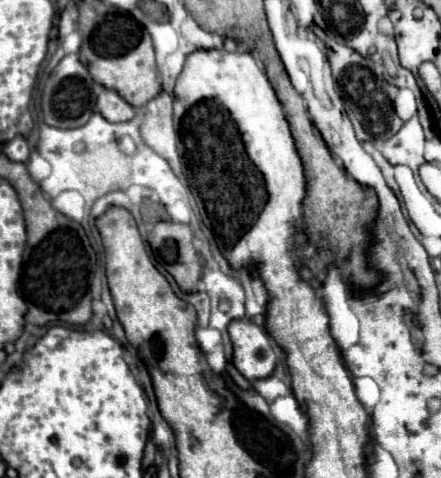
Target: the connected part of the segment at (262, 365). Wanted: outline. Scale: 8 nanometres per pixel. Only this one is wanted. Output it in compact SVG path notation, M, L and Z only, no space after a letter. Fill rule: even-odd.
M237 319L229 325L233 343L233 365L249 383L273 375L277 355L269 335L249 319Z

